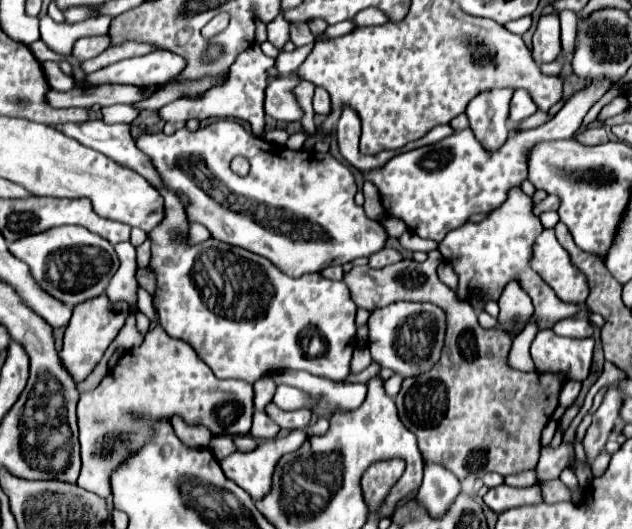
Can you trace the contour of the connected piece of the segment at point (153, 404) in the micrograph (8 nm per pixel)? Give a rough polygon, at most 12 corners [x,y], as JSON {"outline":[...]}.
{"outline":[[161,326],[77,404],[77,484],[111,472],[179,416],[251,430],[253,386],[219,380]]}

